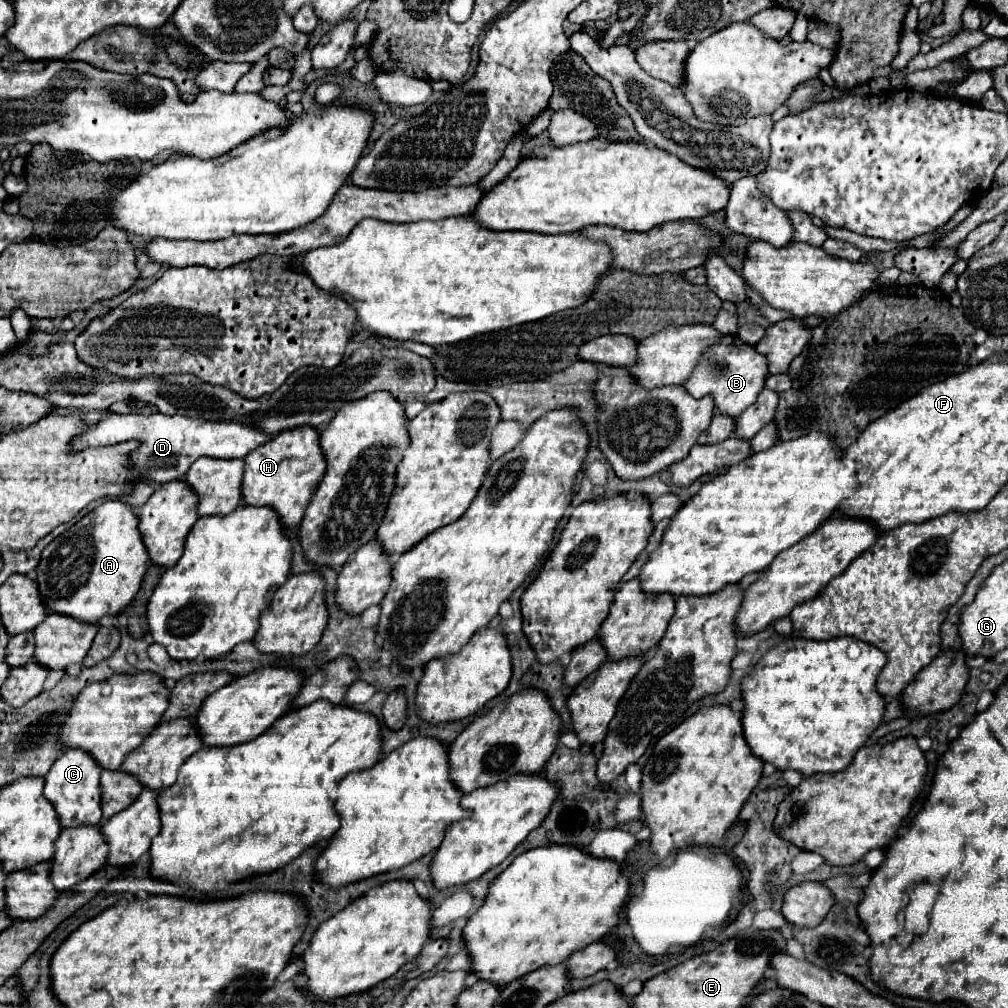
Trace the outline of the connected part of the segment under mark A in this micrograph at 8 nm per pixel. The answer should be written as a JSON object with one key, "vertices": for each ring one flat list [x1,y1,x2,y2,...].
{"vertices":[[106,500,44,548,42,560,36,568,36,584,40,598,44,600,44,608,48,608,48,614,56,612,72,616,74,620,82,620,84,624,98,624,102,616,116,616,132,602,132,598,140,590,146,562,148,552,144,550,144,542,138,530,138,518,134,516,132,506,122,500]]}

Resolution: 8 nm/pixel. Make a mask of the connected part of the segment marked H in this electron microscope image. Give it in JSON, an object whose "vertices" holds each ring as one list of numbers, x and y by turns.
{"vertices":[[308,426,284,430,276,434,270,442,254,448,244,458,244,504,278,508,278,516,284,528,296,526,304,516,316,484,324,476,324,470,326,462,320,450,318,432]]}

